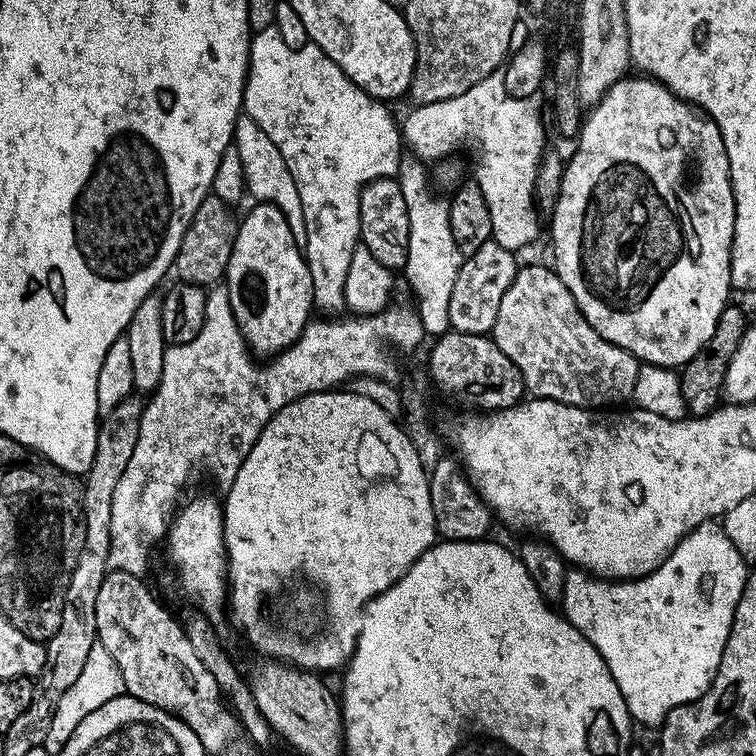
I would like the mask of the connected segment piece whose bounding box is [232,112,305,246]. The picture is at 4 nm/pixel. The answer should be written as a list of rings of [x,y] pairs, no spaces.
[[[245,112],[241,113],[235,122],[232,144],[238,150],[242,161],[247,193],[250,196],[253,195],[255,201],[278,205],[291,228],[296,244],[302,246],[305,242],[305,219],[302,217],[302,202],[298,195],[298,188],[294,185],[294,178],[290,175],[290,168],[286,164],[285,158],[282,157],[282,152]]]

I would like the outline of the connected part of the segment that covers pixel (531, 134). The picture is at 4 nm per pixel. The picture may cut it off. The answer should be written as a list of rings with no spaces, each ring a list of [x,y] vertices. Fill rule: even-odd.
[[[493,74],[487,76],[483,84],[470,86],[466,94],[458,94],[458,98],[446,98],[446,102],[430,102],[429,104],[417,104],[411,110],[405,120],[402,120],[402,140],[405,145],[412,147],[411,155],[417,160],[425,162],[435,161],[437,158],[448,158],[453,155],[455,148],[464,148],[467,144],[473,144],[476,147],[476,176],[474,183],[482,190],[482,198],[486,198],[486,206],[490,206],[490,222],[492,223],[492,239],[498,242],[498,246],[506,246],[510,251],[519,253],[520,248],[527,244],[532,244],[536,240],[536,235],[540,232],[540,220],[536,217],[538,205],[536,202],[536,175],[540,169],[540,160],[544,157],[546,145],[544,145],[544,120],[540,117],[539,99],[519,100],[518,98],[508,96],[506,88],[503,86],[503,75]]]

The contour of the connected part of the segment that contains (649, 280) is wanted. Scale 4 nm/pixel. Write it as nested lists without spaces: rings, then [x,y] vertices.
[[[632,74],[620,80],[614,86],[610,86],[608,93],[583,117],[580,134],[575,144],[576,153],[570,158],[567,157],[560,193],[556,199],[556,205],[550,210],[550,216],[552,216],[552,256],[556,259],[554,270],[560,275],[562,282],[566,282],[566,290],[570,290],[570,294],[574,294],[574,302],[578,302],[578,310],[582,310],[586,322],[590,322],[590,326],[594,326],[594,330],[598,330],[598,334],[602,334],[602,338],[606,338],[606,342],[626,350],[631,356],[645,364],[660,364],[662,367],[670,369],[683,366],[688,363],[690,358],[694,358],[694,354],[698,354],[698,350],[702,350],[702,346],[706,346],[706,342],[710,342],[710,338],[714,334],[714,326],[718,326],[718,318],[722,314],[722,310],[728,307],[730,303],[728,292],[733,291],[732,279],[730,278],[730,258],[732,257],[732,243],[734,242],[736,203],[734,202],[734,190],[730,182],[730,162],[726,158],[722,134],[718,130],[718,126],[712,121],[711,116],[701,112],[699,108],[689,104],[687,100],[681,100],[679,96],[675,96],[664,84],[660,84],[657,80],[643,74]]]

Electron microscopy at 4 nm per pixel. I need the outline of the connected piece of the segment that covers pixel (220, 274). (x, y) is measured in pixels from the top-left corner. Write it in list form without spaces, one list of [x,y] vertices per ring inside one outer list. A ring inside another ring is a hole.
[[[209,195],[194,210],[194,218],[182,238],[182,246],[178,246],[174,272],[185,284],[216,286],[225,279],[230,262],[230,254],[234,250],[234,238],[240,229],[238,216],[233,209],[217,196]]]

